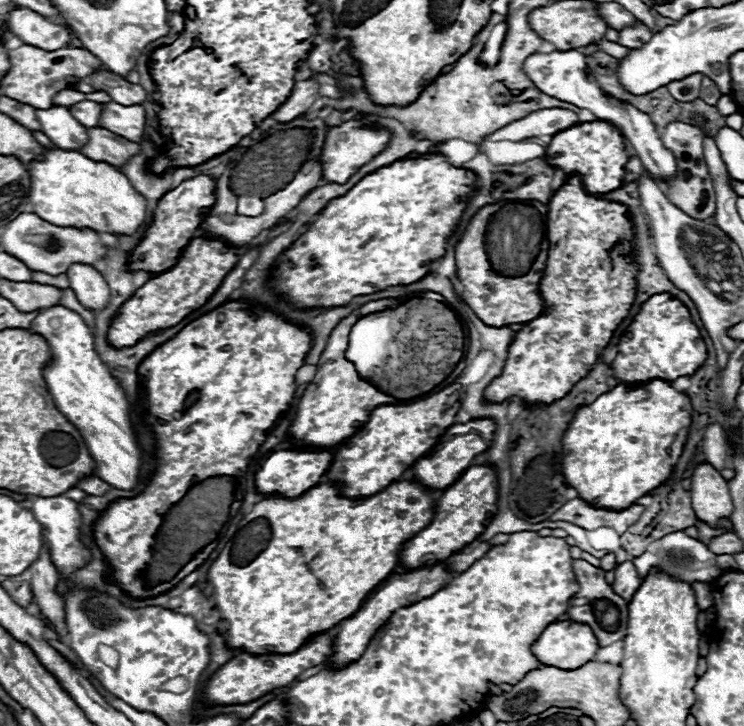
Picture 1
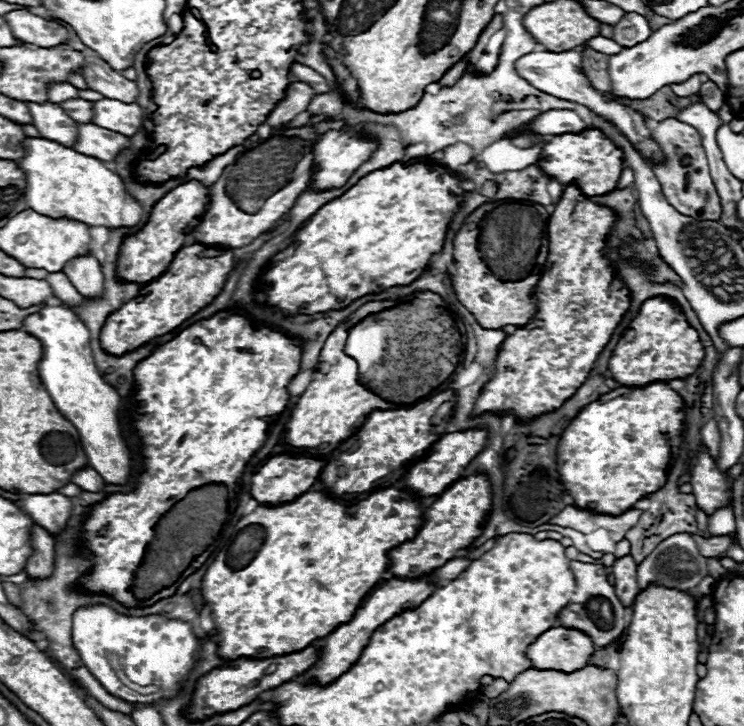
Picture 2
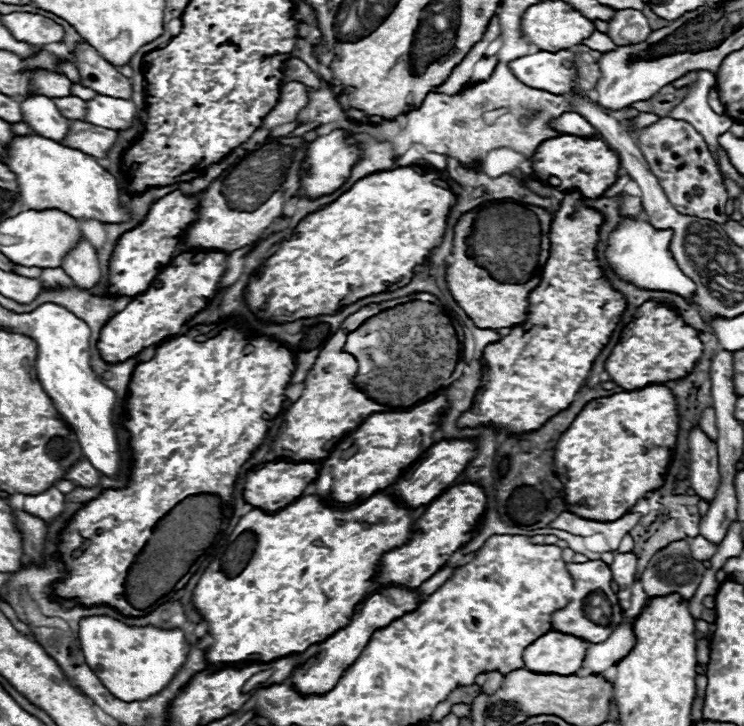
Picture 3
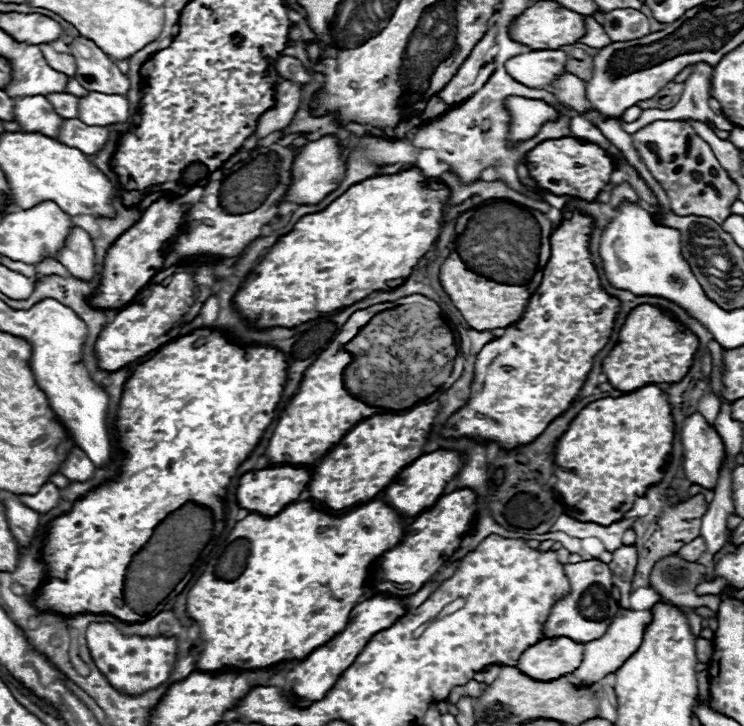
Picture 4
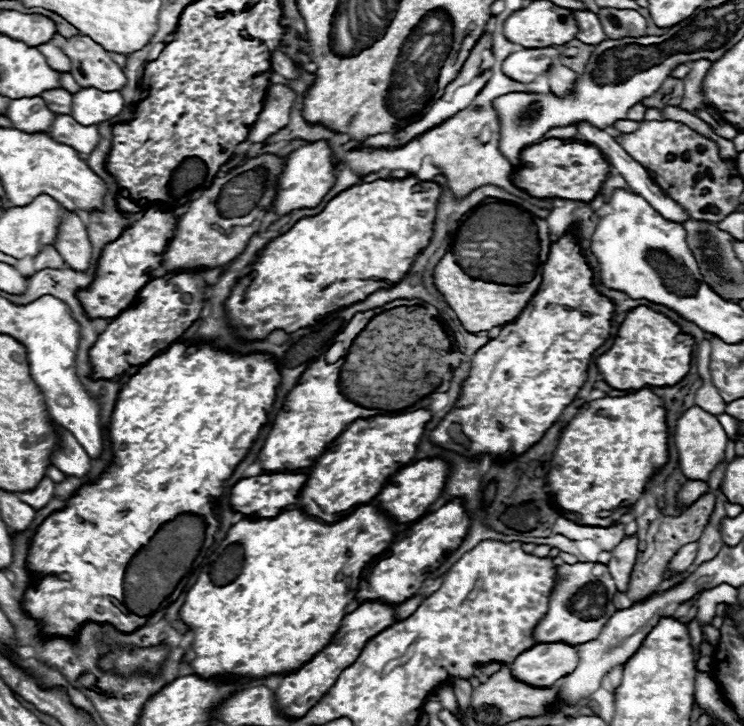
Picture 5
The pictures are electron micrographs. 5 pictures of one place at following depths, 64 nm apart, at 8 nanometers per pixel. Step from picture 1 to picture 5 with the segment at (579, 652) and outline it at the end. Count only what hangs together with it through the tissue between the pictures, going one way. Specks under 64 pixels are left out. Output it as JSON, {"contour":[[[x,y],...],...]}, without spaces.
{"contour":[[[546,642],[528,648],[510,664],[510,672],[516,680],[534,686],[548,688],[558,678],[570,674],[578,666],[576,648],[562,642]]]}

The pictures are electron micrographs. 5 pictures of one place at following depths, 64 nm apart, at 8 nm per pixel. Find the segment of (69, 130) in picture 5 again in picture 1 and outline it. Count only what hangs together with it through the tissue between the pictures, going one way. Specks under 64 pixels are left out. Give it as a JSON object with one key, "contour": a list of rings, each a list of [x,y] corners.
{"contour":[[[86,128],[88,142],[78,150],[92,160],[106,160],[112,166],[122,166],[130,156],[134,156],[140,146],[130,142],[114,132],[106,132],[106,128]]]}

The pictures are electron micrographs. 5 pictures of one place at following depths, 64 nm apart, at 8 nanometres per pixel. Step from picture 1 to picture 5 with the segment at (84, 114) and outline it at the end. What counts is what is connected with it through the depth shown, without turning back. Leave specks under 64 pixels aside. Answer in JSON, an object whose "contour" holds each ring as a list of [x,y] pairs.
{"contour":[[[54,88],[54,90],[46,90],[40,94],[46,102],[46,106],[56,112],[56,114],[70,114],[72,108],[72,94],[66,92],[64,88]]]}

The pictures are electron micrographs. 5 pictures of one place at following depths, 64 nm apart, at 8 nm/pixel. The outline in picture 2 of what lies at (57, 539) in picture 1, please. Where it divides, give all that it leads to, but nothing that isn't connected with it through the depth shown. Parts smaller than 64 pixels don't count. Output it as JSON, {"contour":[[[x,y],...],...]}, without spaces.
{"contour":[[[60,492],[21,494],[16,505],[24,510],[34,522],[42,524],[42,528],[46,528],[52,534],[66,528],[66,522],[70,518],[70,508],[72,508],[70,498]]]}

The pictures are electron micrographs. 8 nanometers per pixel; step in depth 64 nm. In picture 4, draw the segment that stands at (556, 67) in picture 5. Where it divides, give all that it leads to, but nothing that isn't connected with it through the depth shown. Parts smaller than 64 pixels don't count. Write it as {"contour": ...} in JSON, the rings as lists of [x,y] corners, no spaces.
{"contour":[[[570,72],[560,74],[560,76],[556,78],[556,82],[550,86],[548,92],[552,92],[552,94],[558,98],[558,102],[562,102],[562,104],[566,104],[566,106],[578,110],[580,114],[586,112],[584,82],[582,82],[578,76],[574,76],[574,74],[570,74]]]}

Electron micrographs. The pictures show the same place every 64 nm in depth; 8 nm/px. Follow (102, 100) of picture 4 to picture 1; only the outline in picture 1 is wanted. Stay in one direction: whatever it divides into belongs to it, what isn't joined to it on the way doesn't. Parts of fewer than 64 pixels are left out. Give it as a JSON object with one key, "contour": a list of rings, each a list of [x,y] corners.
{"contour":[[[104,102],[100,114],[100,126],[114,134],[126,136],[128,140],[140,142],[144,132],[144,118],[146,114],[140,104],[122,106],[118,102]]]}

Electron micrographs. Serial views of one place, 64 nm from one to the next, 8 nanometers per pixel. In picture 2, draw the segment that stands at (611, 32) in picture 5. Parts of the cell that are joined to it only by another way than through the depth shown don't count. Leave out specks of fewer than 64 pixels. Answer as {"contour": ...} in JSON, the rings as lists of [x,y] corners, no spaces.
{"contour":[[[626,12],[620,18],[620,22],[614,24],[612,28],[614,28],[612,40],[624,48],[630,48],[634,44],[640,44],[642,40],[648,40],[652,32],[648,26],[648,20],[636,12]]]}

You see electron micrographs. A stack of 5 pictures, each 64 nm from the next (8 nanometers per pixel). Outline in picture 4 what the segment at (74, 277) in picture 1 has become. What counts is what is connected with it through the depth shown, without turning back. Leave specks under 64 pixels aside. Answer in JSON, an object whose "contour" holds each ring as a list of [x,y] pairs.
{"contour":[[[72,226],[64,246],[60,250],[60,262],[68,268],[72,276],[82,280],[92,280],[96,274],[96,258],[94,258],[94,244],[90,236],[80,228]]]}

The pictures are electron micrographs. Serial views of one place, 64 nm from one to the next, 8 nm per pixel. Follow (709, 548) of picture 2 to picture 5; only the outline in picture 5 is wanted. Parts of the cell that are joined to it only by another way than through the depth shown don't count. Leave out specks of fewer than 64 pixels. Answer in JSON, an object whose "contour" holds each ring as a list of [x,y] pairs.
{"contour":[[[690,542],[690,544],[682,546],[682,548],[674,554],[674,558],[668,562],[668,570],[674,572],[674,574],[686,572],[686,570],[690,568],[690,564],[694,562],[694,558],[696,558],[696,550],[698,550],[698,542]]]}

